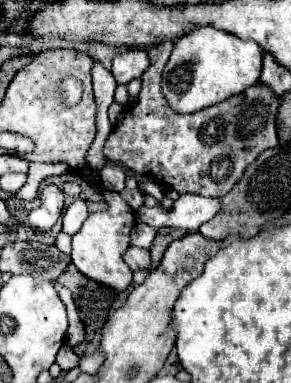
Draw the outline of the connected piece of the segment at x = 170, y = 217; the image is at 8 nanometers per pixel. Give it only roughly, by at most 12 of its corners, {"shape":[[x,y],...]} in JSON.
{"shape":[[182,194],[170,210],[142,206],[152,228],[198,228],[220,210],[218,198]]}

